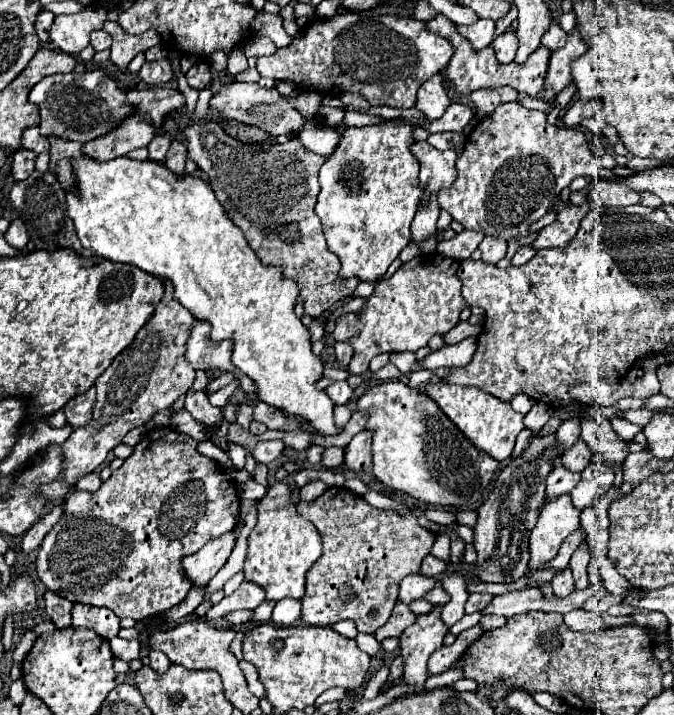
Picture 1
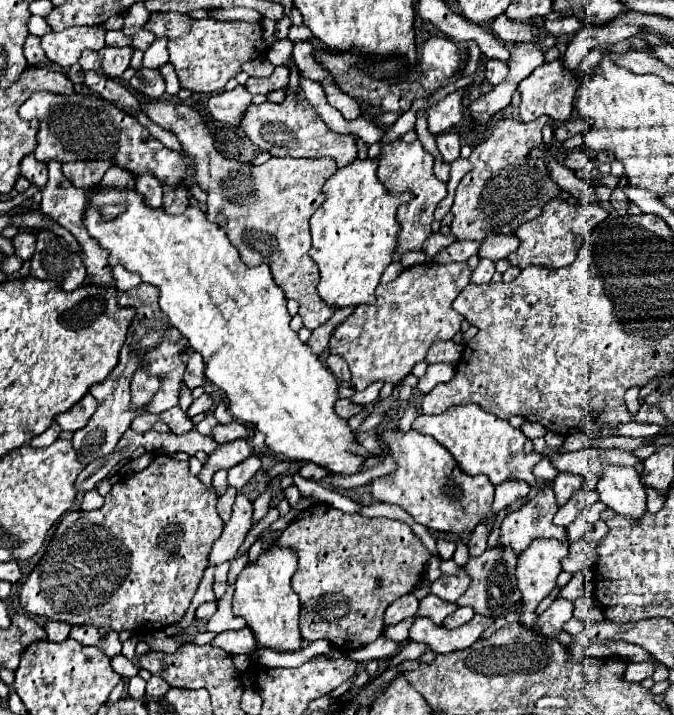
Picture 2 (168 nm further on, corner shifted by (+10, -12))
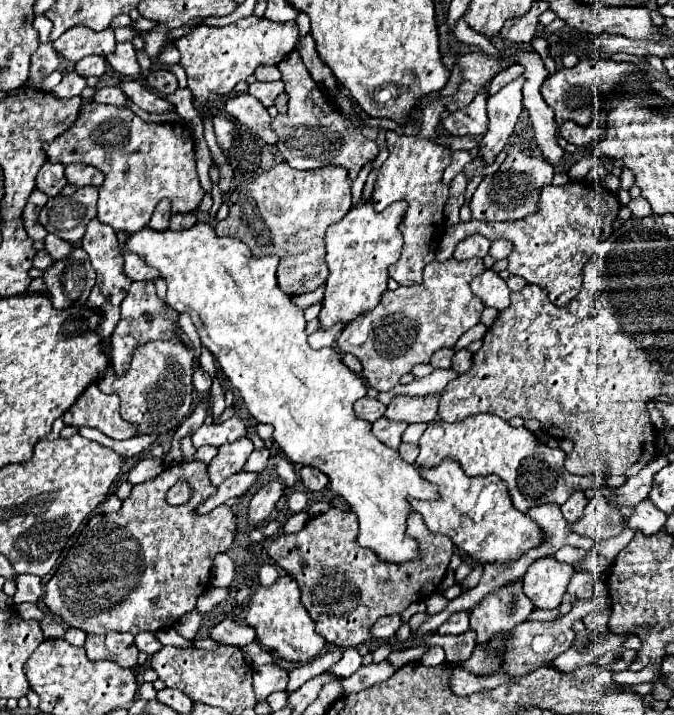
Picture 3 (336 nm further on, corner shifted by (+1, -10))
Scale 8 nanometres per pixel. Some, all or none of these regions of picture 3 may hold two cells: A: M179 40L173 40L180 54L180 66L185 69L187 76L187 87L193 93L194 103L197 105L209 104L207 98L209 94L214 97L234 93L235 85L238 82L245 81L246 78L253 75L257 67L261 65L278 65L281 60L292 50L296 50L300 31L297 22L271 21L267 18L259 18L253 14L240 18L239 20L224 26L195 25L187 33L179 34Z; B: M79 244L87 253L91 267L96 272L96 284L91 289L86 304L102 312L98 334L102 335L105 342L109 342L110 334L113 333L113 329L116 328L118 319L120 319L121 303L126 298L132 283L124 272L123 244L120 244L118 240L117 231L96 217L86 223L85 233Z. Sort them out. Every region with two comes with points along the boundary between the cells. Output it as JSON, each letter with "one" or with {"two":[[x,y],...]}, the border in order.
{"A":"one","B":"one"}

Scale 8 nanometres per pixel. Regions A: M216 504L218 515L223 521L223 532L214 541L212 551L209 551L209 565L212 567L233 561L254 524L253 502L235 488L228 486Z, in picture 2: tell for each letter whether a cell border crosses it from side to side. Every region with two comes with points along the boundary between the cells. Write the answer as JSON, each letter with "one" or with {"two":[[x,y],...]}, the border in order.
{"A":{"two":[[238,492],[232,504],[231,515],[223,525]]}}

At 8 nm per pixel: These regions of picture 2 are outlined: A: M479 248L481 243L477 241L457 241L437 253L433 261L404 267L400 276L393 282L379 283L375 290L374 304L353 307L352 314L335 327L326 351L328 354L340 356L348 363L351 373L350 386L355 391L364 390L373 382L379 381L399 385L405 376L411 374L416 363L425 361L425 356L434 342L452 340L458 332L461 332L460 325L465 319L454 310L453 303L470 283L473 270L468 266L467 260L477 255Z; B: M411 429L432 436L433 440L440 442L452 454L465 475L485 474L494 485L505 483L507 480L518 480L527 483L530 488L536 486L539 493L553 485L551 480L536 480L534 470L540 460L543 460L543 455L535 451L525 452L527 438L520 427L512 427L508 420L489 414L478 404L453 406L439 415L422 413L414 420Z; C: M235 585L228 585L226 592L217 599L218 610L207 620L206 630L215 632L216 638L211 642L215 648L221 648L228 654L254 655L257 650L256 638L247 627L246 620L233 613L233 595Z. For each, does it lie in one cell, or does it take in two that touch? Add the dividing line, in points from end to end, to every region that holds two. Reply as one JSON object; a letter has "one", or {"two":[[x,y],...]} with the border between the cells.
{"A":{"two":[[433,261],[440,264],[466,262]]},"B":"one","C":{"two":[[246,627],[244,626],[236,630],[229,629],[216,634]]}}

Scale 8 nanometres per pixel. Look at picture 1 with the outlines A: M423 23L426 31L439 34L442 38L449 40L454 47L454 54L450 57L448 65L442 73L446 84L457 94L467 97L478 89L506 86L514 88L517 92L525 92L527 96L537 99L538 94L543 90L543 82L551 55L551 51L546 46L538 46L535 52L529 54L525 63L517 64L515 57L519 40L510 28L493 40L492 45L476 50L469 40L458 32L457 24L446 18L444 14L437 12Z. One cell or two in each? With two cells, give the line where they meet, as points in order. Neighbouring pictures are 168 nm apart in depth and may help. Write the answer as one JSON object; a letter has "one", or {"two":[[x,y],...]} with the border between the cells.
{"A":{"two":[[492,45],[494,55],[499,61],[502,63],[514,61]]}}

